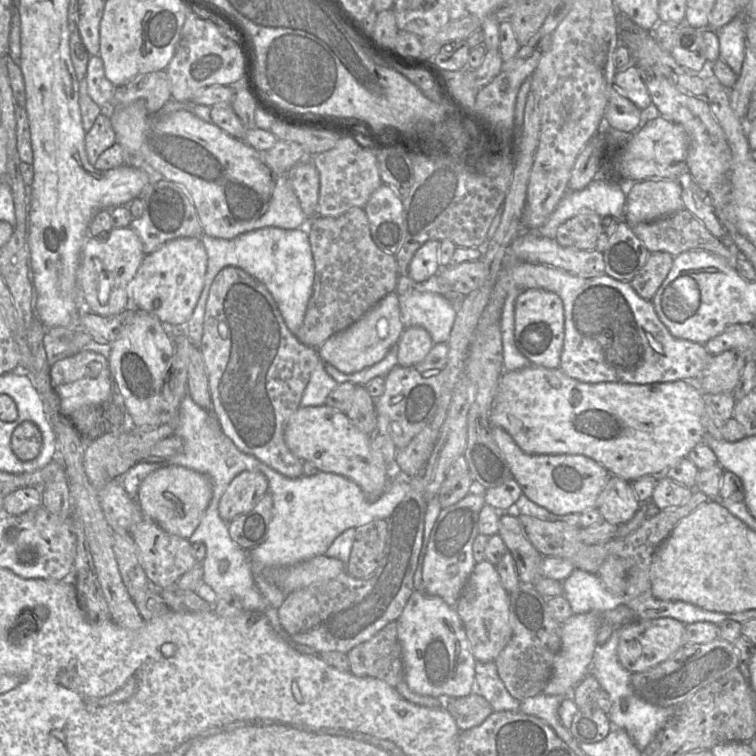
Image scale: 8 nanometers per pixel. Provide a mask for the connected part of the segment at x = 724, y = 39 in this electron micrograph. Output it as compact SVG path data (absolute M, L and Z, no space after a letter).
M745 13L740 14L730 23L716 30L719 38L720 59L724 61L737 76L741 73L745 58L746 29L744 17Z

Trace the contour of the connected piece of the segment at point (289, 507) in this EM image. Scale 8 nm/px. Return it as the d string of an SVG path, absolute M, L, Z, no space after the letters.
M396 468L392 471L386 491L375 502L369 502L361 488L342 475L320 471L312 476L289 478L279 474L281 480L286 480L290 485L278 486L283 497L278 508L273 505L267 539L248 550L254 583L273 608L279 609L286 595L269 582L270 570L324 555L333 541L345 530L357 528L375 519L386 520L393 513L409 490L409 476L399 473Z

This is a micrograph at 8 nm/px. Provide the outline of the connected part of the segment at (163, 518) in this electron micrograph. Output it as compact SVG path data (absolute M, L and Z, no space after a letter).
M165 464L141 482L136 501L144 516L164 531L188 539L198 527L212 493L212 479L208 474L181 465Z

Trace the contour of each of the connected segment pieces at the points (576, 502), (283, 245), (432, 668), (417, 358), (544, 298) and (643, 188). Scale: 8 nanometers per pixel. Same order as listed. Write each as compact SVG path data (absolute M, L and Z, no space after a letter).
M493 426L493 436L503 453L513 478L535 504L556 515L598 508L598 498L612 474L600 463L581 454L529 454L501 427Z
M268 226L240 234L233 239L215 238L207 234L203 234L200 239L208 256L204 287L191 318L179 332L185 333L190 343L200 348L211 284L223 268L235 266L243 269L267 287L279 307L285 324L296 335L303 324L315 279L315 264L307 229Z
M414 590L396 622L403 652L404 680L412 692L438 698L440 696L463 697L476 691L476 660L470 651L465 629L455 607L449 606L438 596Z
M421 326L406 327L397 342L398 364L414 366L427 356L434 345L429 332Z
M531 288L518 295L515 302L515 343L533 365L560 367L564 334L564 305L556 293L542 288Z
M648 179L624 185L624 220L631 228L632 224L653 222L684 208L677 179Z

